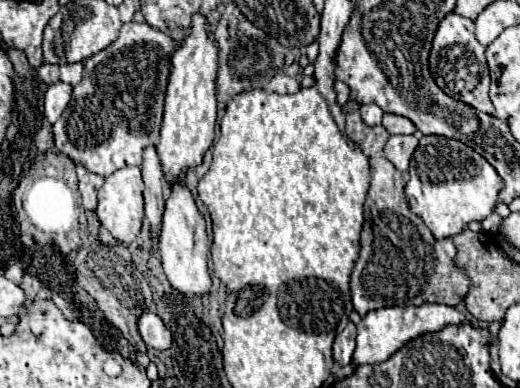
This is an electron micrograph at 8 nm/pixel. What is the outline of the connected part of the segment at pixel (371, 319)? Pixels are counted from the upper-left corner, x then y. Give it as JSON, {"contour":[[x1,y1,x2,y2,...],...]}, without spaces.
{"contour":[[425,303,421,307,415,307,413,311,415,313,407,313,407,309,403,309,403,307,381,307,381,309,369,311,361,319,361,323,357,325,357,349,353,353,353,361,357,365,383,363,395,351,399,351,409,339,415,339,415,337,419,337,423,333,439,331,441,327,445,327,449,323,467,323,467,319,457,309,447,307,447,305]]}

